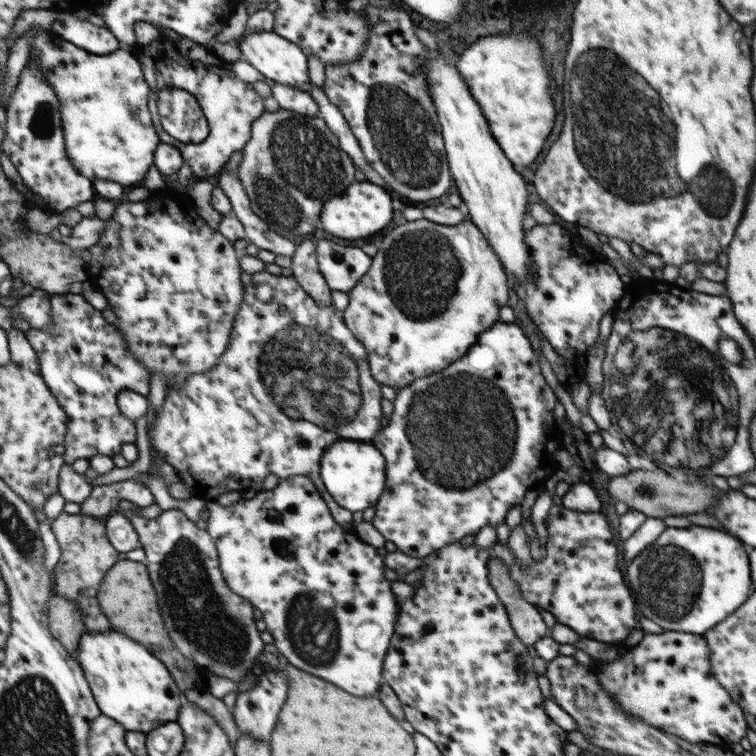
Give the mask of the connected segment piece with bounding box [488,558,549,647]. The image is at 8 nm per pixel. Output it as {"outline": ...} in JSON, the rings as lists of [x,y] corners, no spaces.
{"outline":[[[492,558],[488,562],[488,579],[500,601],[505,604],[504,608],[515,635],[526,647],[548,634],[549,628],[544,623],[540,612],[534,604],[522,596],[504,563]]]}

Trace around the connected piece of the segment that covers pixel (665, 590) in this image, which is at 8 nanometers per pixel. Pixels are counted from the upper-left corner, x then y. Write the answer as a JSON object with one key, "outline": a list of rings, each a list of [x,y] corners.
{"outline":[[[714,528],[664,530],[654,544],[628,564],[636,609],[666,630],[703,635],[743,606],[753,592],[749,555],[744,550],[740,539]]]}

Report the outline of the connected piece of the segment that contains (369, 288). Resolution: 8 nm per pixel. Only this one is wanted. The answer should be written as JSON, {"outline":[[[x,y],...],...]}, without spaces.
{"outline":[[[466,218],[454,226],[414,220],[394,228],[384,238],[368,272],[348,292],[348,306],[340,315],[354,338],[364,345],[374,380],[401,389],[417,378],[448,368],[468,353],[479,334],[499,320],[499,310],[508,300],[506,278],[499,256],[472,220]]]}

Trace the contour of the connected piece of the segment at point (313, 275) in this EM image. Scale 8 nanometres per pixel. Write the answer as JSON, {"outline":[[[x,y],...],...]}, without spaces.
{"outline":[[[316,240],[302,241],[291,256],[293,270],[292,276],[299,285],[313,298],[318,306],[332,305],[332,289],[327,285],[326,279],[319,271],[317,261]]]}

